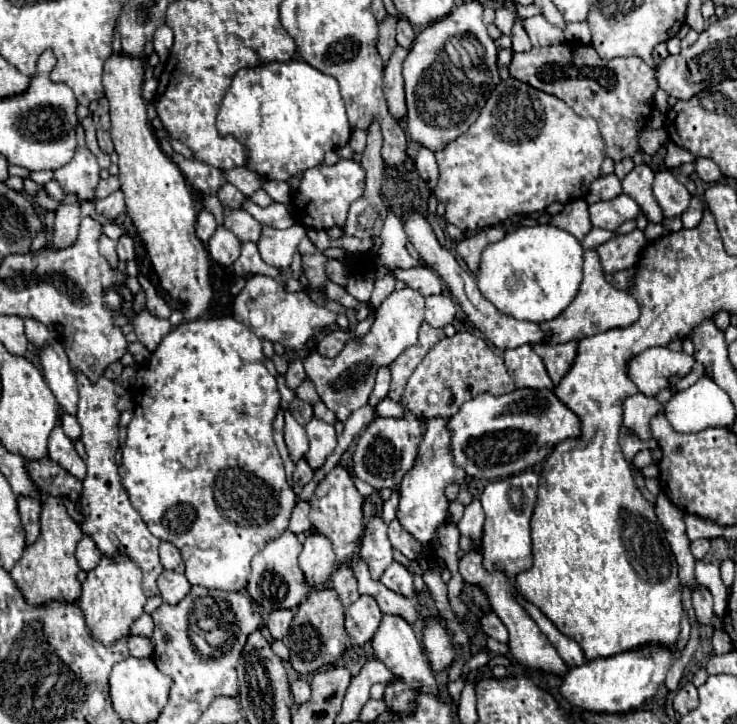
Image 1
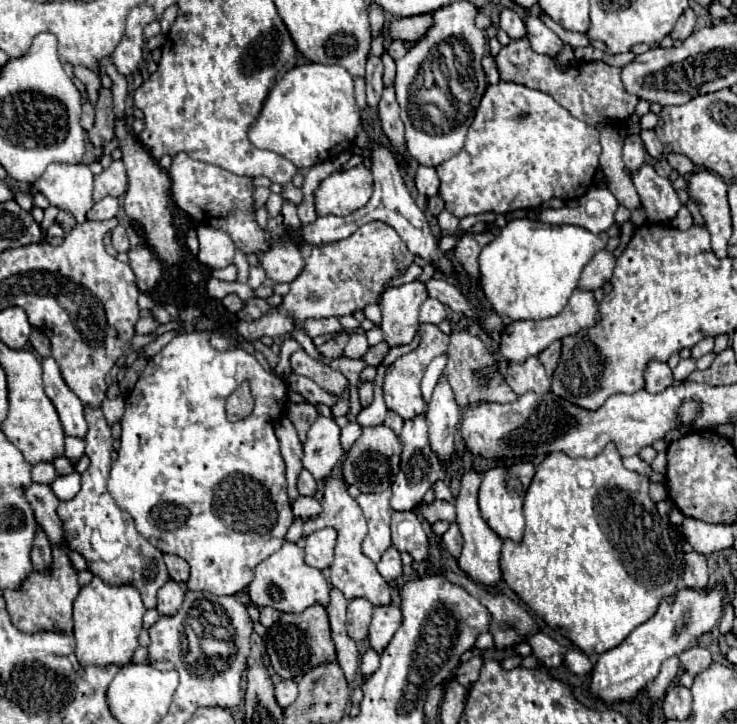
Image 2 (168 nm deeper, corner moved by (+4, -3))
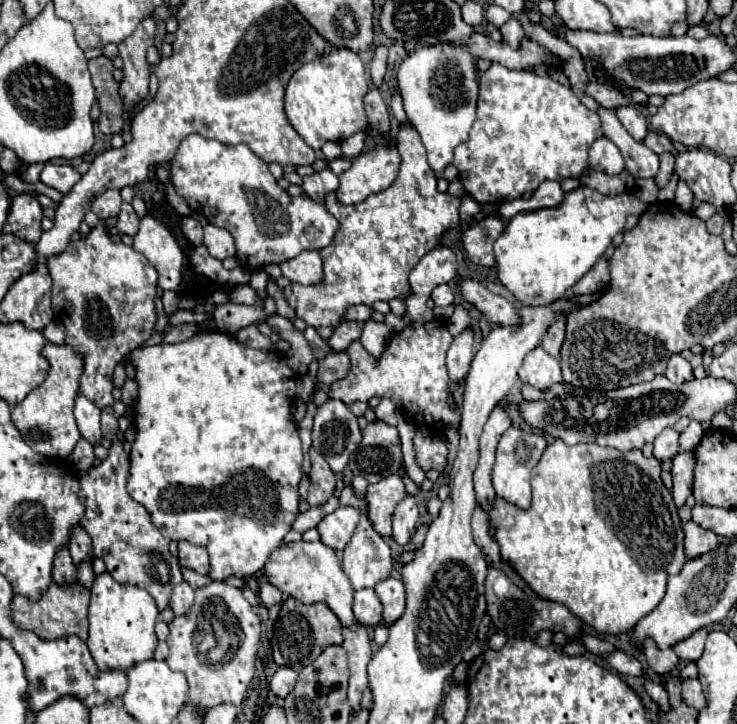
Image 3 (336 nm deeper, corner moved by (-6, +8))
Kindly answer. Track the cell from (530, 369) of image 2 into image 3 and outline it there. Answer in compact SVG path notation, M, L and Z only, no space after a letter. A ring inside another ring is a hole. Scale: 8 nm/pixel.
M536 347L532 353L526 355L520 371L520 381L534 385L536 389L548 389L554 383L562 383L560 363L548 355L542 347Z

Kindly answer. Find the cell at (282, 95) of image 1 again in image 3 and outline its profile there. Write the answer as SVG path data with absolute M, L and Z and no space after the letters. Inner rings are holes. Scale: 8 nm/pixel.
M334 49L316 61L310 61L294 71L286 85L284 111L296 133L314 149L320 151L328 141L346 141L358 131L364 131L368 117L364 113L364 95L368 93L368 75L362 59L348 49Z

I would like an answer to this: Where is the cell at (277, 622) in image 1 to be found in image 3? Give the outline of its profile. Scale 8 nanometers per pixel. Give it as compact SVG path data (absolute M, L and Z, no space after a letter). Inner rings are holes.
M264 583L264 585L260 587L258 595L260 595L264 607L274 607L274 605L280 605L280 603L284 601L284 595L282 595L274 585L270 585L270 583Z

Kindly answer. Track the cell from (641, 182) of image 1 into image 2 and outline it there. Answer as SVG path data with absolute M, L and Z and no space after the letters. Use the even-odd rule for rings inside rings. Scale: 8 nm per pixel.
M628 134L624 138L624 164L628 172L634 172L634 168L640 168L644 164L644 144L638 134Z

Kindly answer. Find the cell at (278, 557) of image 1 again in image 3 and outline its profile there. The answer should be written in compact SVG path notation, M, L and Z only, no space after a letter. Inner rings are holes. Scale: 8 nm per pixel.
M294 541L294 543L282 543L278 549L274 549L264 565L264 575L268 583L276 585L282 593L288 597L296 597L304 605L324 601L328 607L336 613L342 625L352 625L356 619L352 615L352 595L354 589L344 575L340 561L334 553L334 549L326 547L320 541L308 543L308 541Z

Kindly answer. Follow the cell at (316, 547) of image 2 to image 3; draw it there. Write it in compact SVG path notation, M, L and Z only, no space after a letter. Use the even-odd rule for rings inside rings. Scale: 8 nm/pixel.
M338 507L318 523L320 541L334 551L342 551L350 541L360 519L360 511L354 507Z

